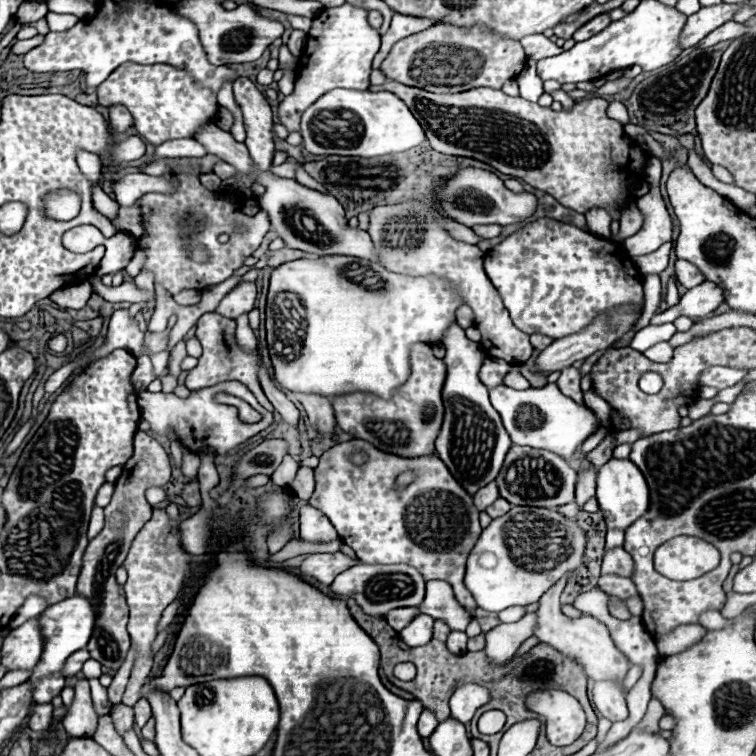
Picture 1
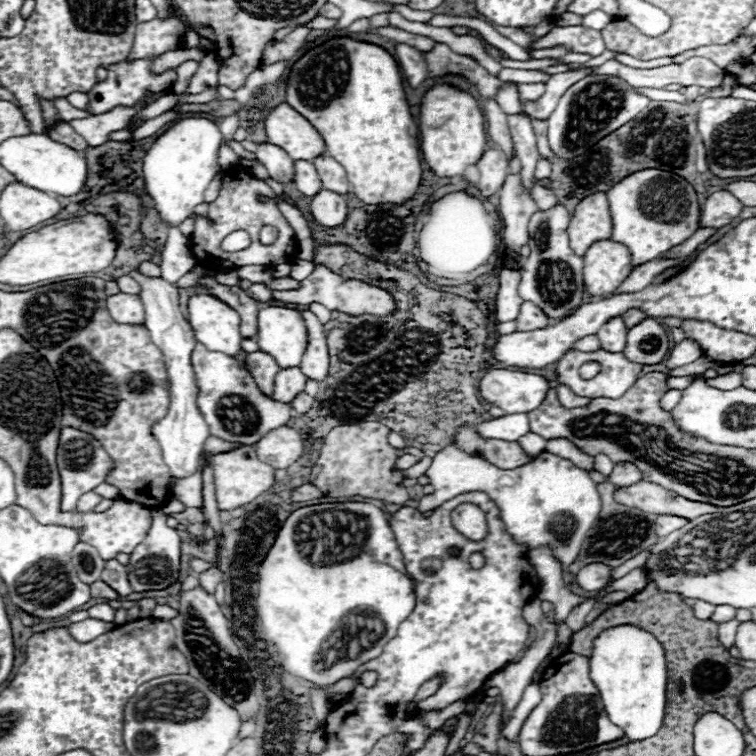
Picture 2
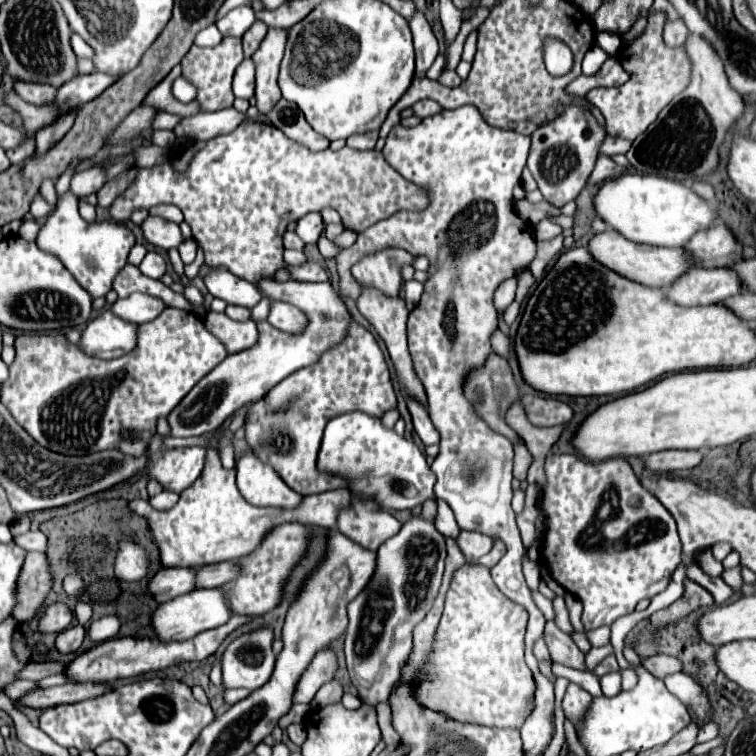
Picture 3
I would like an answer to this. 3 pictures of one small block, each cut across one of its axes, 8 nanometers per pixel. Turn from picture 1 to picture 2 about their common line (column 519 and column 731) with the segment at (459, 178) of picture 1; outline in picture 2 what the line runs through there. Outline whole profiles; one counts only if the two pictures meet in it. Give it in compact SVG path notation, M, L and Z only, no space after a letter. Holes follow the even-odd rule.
M726 190L714 192L704 202L702 216L700 216L700 226L722 228L722 226L730 224L740 212L742 212L742 202L738 198L734 198Z

